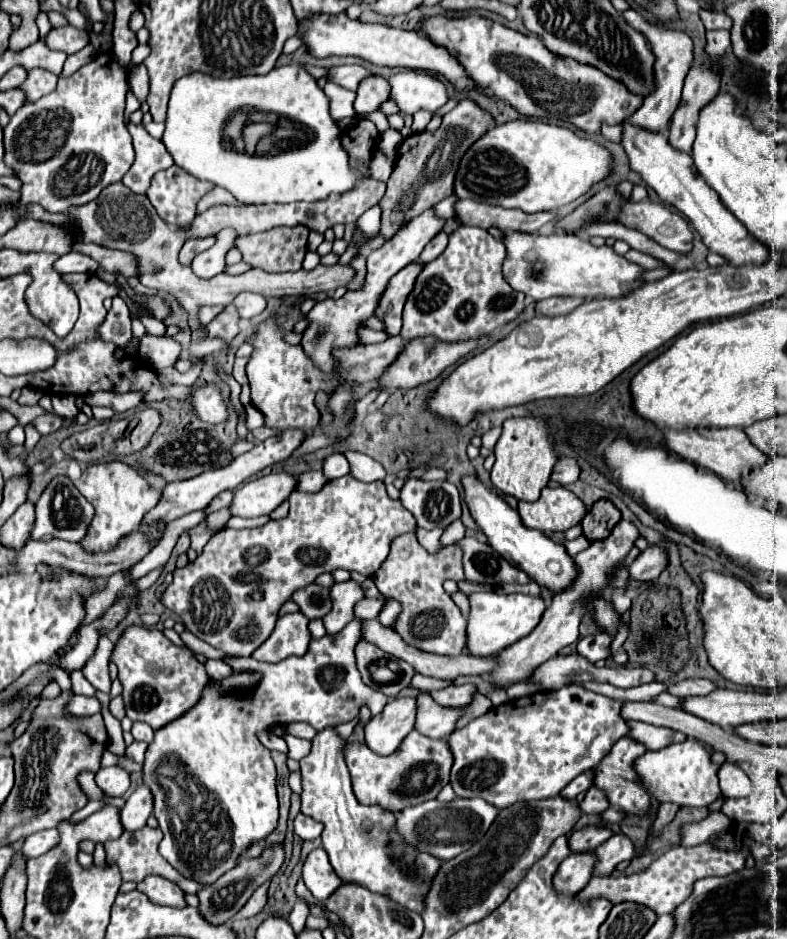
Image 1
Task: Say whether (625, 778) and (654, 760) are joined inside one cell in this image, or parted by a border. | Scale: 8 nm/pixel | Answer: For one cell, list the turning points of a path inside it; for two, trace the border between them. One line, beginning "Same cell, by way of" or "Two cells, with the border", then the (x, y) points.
Two cells, with the border (648, 750), (648, 752), (643, 753), (633, 761), (633, 769), (637, 774), (639, 783), (646, 787), (646, 792), (657, 803)

